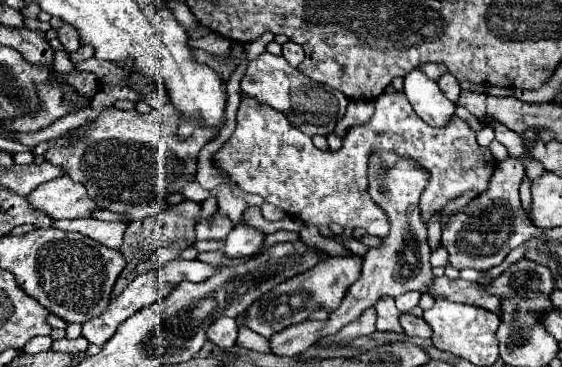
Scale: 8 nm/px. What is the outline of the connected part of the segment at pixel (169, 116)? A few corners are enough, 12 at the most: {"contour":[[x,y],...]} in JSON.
{"contour":[[171,104],[107,108],[45,160],[139,220],[193,178],[217,136],[177,140]]}

